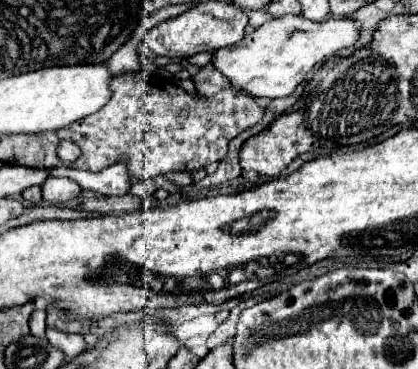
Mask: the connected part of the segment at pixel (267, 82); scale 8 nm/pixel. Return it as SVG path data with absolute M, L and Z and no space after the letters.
M280 16L264 22L260 28L248 32L238 44L230 48L222 48L214 52L212 64L218 72L222 72L230 84L252 98L284 98L294 92L294 88L306 78L306 74L324 58L332 56L334 52L352 46L360 38L360 28L354 26L350 18L328 18L324 22L308 22L302 16Z

